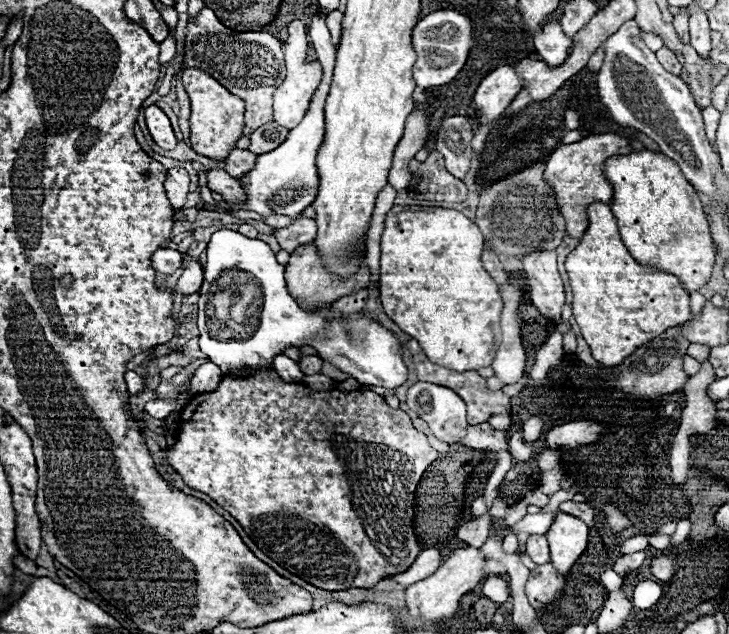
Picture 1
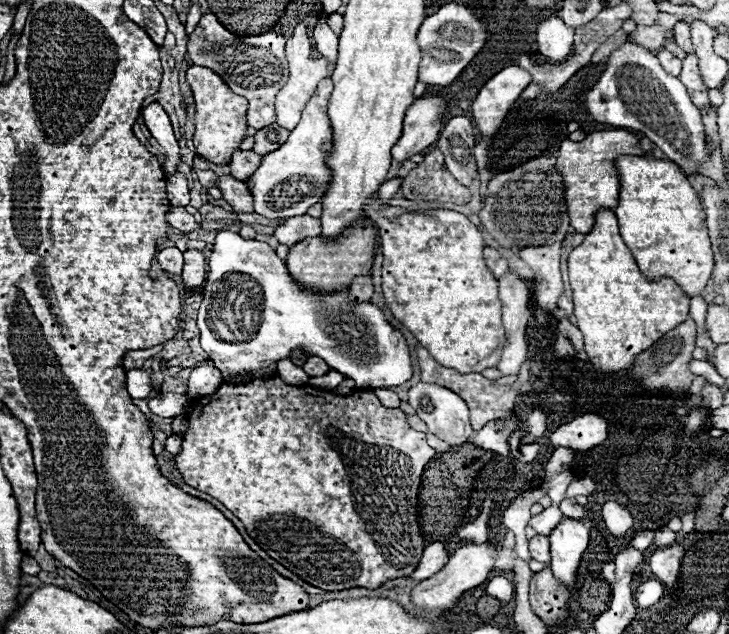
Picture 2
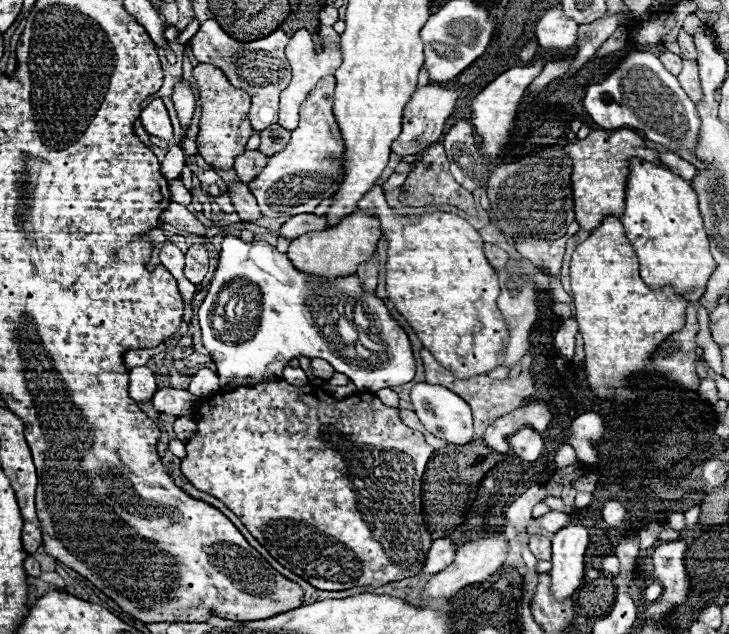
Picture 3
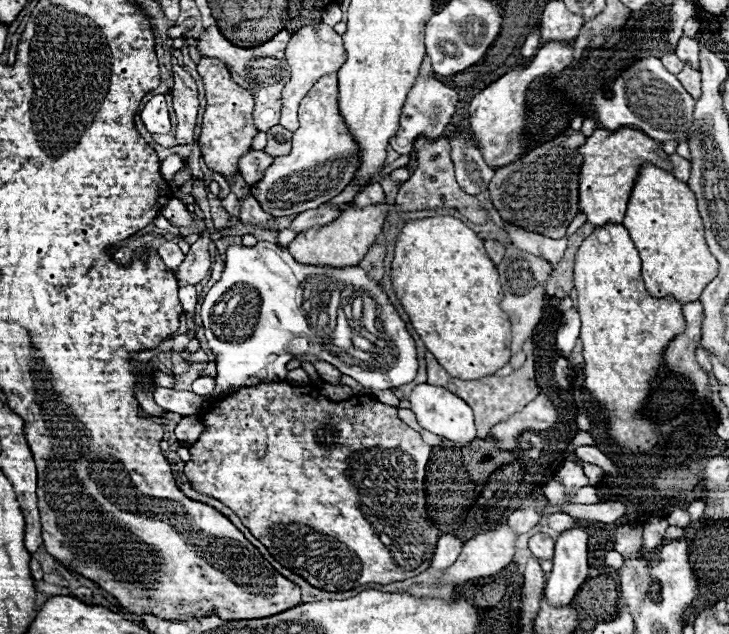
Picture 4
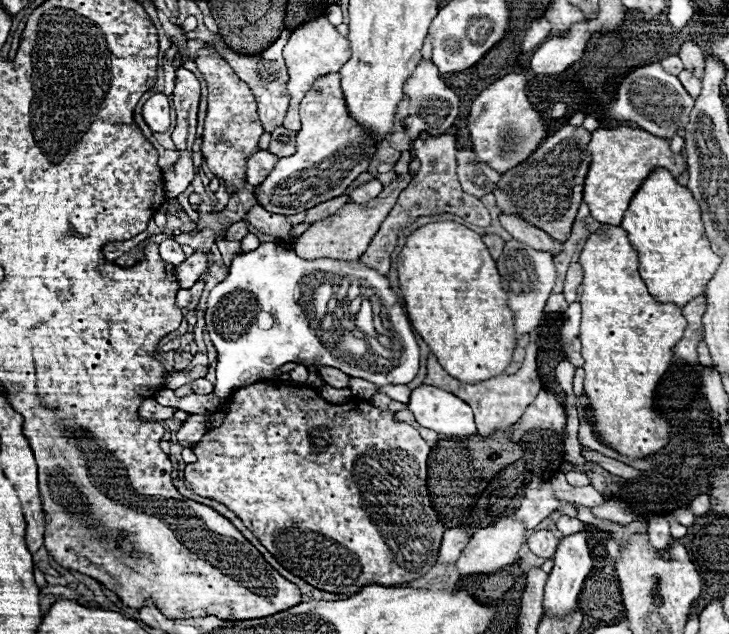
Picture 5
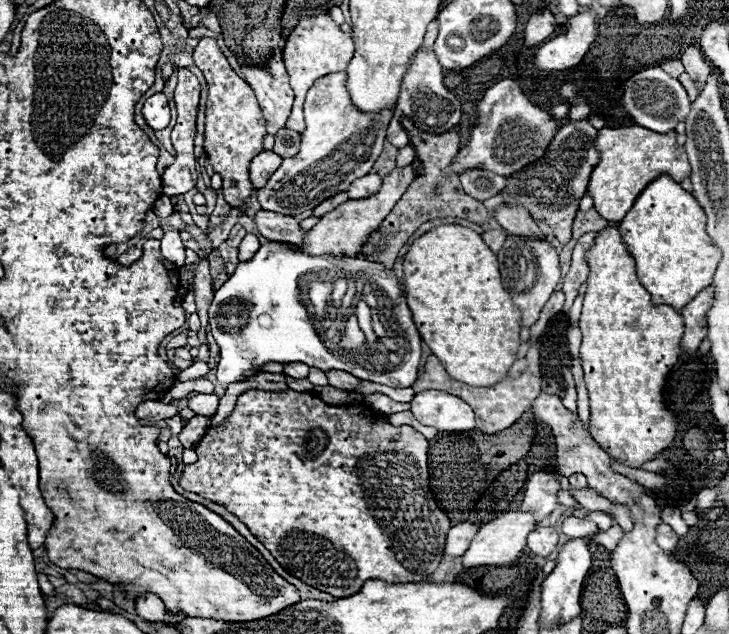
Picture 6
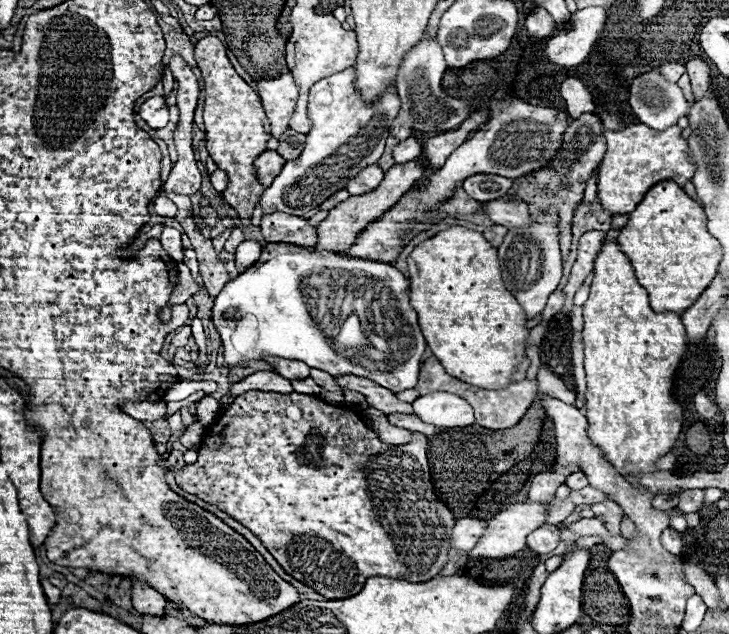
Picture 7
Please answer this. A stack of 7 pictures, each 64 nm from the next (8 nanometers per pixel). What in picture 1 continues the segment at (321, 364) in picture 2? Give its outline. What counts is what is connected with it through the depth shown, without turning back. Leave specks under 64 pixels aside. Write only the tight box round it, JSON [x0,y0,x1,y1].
[300,356,324,376]

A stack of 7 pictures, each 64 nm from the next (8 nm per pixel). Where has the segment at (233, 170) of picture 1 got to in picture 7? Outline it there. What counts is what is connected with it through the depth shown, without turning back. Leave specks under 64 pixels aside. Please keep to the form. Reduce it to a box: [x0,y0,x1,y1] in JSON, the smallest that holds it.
[254,150,286,186]

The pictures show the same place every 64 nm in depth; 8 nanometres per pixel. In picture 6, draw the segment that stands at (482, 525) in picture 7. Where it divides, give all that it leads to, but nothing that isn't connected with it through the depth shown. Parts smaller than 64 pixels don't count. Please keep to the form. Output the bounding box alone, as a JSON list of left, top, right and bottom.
[444,522,480,556]

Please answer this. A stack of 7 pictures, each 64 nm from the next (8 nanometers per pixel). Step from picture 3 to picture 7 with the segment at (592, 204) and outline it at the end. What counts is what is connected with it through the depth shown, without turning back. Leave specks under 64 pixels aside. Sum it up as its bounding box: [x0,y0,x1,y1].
[598,124,696,214]

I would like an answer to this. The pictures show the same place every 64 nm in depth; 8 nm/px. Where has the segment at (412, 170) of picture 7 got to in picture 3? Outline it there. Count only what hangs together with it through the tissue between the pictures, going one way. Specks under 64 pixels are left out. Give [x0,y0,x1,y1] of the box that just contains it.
[288,210,382,276]

